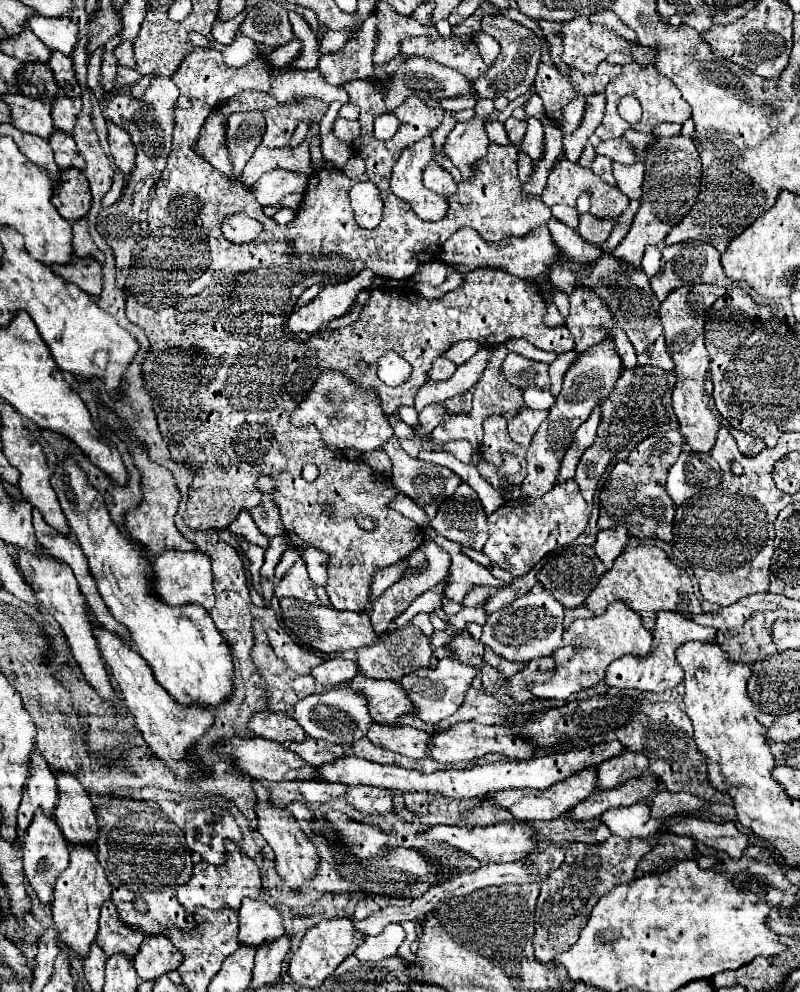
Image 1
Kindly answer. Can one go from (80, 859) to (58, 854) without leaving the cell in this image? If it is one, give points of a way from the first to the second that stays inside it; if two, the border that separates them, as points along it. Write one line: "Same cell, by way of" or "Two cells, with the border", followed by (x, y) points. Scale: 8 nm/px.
Two cells, with the border (52, 903), (54, 883), (56, 883), (57, 876), (69, 866), (71, 846)

